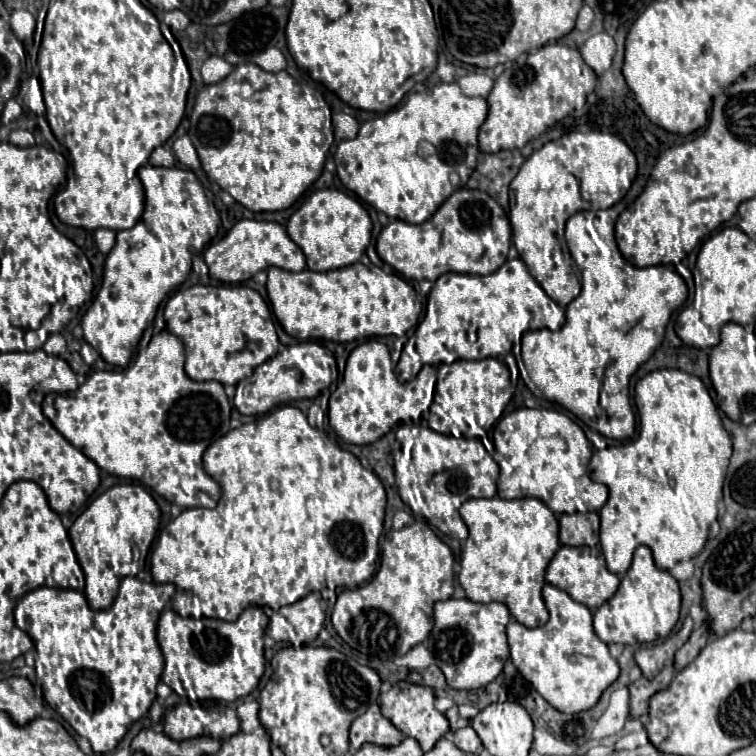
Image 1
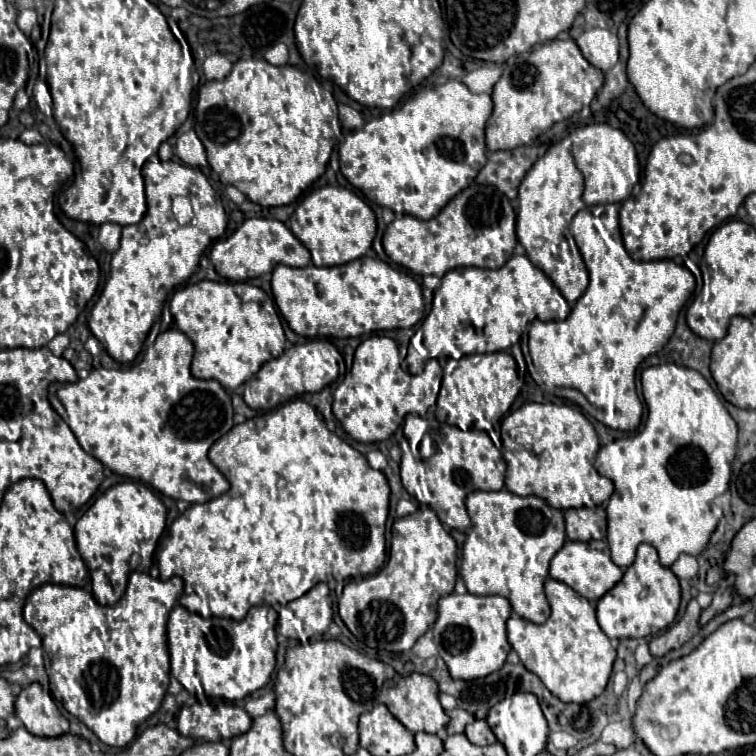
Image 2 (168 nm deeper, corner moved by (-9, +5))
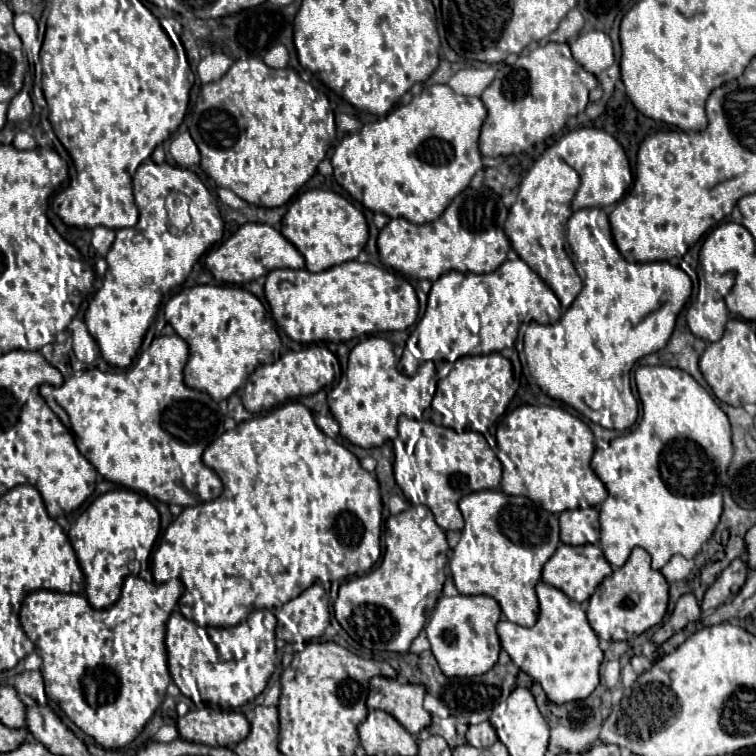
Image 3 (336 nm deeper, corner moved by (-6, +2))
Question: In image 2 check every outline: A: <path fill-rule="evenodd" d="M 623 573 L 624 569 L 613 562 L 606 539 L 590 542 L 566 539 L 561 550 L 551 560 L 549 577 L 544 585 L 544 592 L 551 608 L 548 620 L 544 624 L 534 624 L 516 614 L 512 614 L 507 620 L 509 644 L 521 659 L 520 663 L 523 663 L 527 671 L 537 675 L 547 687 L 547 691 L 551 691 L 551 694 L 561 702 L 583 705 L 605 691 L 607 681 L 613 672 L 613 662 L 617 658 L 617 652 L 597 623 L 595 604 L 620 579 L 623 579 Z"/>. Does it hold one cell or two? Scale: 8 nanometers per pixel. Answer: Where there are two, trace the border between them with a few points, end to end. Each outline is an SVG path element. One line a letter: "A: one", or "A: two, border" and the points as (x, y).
A: two, border (549, 577), (566, 583), (594, 604)

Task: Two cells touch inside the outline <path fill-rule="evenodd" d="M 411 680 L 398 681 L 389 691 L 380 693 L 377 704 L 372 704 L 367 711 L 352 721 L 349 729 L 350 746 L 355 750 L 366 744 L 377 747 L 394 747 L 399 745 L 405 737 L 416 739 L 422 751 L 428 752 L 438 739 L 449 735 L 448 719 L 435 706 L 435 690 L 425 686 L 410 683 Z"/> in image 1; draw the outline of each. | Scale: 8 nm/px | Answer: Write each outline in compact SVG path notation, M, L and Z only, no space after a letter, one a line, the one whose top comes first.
M410 679L398 681L391 686L389 691L381 692L377 705L382 715L391 721L396 729L399 729L405 737L416 739L422 751L428 752L438 742L438 739L449 735L449 722L444 714L434 707L435 690L430 686L425 686L422 682L418 682L419 685L410 682Z
M377 704L370 705L364 714L356 717L349 729L349 742L354 750L359 750L366 744L394 747L404 738L405 735L382 715Z

